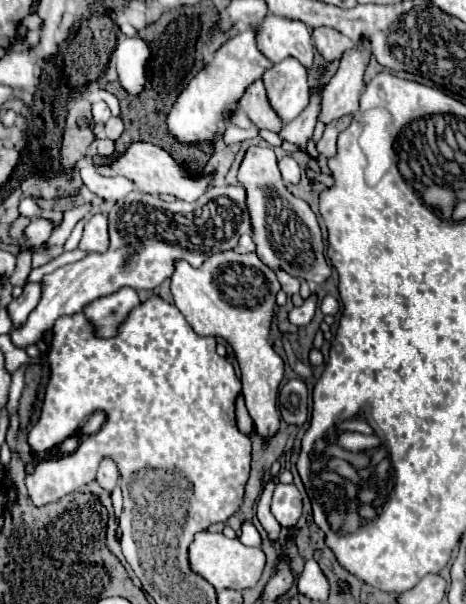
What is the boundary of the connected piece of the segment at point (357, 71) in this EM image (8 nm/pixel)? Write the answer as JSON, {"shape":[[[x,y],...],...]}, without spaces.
{"shape":[[[360,43],[356,45],[356,49],[344,53],[340,69],[322,91],[322,111],[318,115],[320,123],[328,125],[334,119],[354,115],[358,111],[358,97],[364,87],[362,75],[368,59],[370,53],[364,51]]]}

